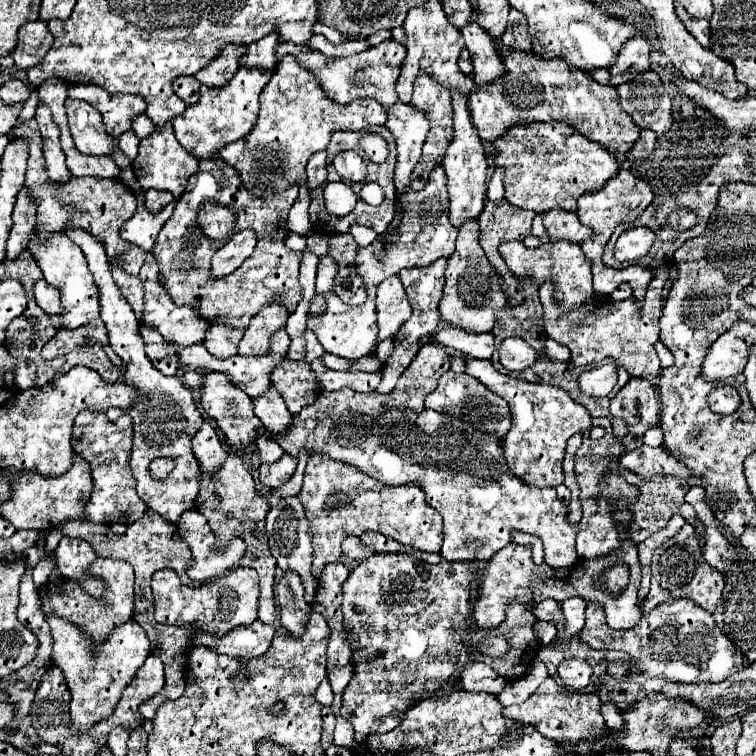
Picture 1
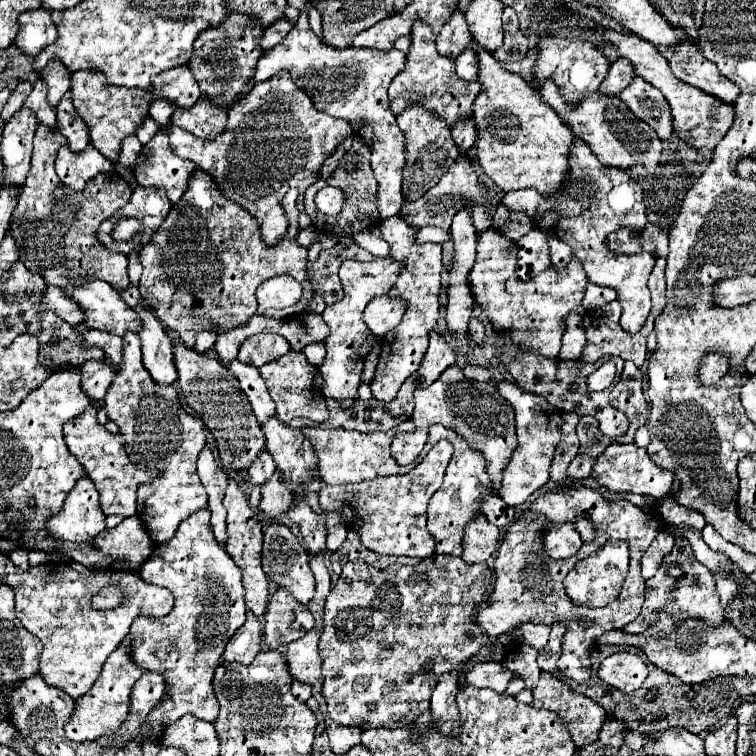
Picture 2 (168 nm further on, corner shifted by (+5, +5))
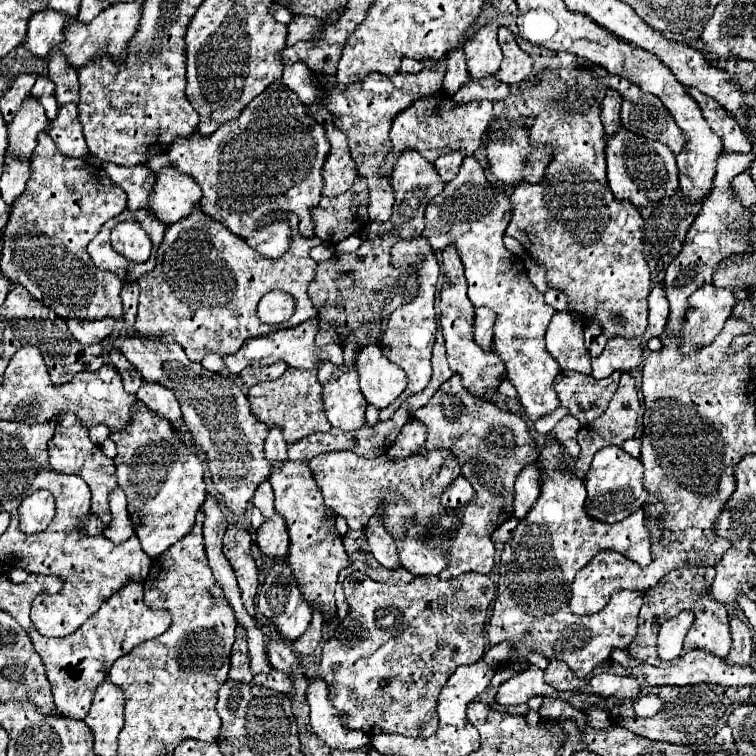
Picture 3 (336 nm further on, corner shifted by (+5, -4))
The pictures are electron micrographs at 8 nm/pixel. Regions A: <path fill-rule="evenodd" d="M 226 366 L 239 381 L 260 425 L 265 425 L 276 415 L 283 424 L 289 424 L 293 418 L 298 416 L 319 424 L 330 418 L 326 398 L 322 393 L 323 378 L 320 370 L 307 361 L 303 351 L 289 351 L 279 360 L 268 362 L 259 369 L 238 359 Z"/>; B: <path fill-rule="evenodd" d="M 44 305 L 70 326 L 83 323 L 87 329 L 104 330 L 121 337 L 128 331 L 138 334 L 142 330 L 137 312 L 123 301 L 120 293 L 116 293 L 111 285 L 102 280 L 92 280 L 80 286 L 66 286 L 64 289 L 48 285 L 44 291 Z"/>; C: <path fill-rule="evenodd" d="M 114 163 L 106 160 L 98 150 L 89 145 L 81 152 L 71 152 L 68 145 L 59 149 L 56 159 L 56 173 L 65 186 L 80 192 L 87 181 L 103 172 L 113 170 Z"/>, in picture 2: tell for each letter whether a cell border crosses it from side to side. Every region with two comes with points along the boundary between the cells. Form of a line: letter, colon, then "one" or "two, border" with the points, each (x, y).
A: two, border (259, 369), (258, 373), (266, 385), (270, 398), (274, 402), (276, 414)
B: two, border (64, 289), (83, 309), (83, 322)
C: one

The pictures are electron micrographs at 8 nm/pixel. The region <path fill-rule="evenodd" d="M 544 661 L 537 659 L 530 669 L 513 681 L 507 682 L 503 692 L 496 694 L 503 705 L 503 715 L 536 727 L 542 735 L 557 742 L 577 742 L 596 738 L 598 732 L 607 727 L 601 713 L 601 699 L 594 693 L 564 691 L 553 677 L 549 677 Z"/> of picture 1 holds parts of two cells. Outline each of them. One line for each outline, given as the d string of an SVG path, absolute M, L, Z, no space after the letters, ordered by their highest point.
M536 658L520 679L507 682L503 692L495 696L499 704L503 706L521 704L533 695L533 692L549 677L544 664L544 661Z
M551 676L523 703L503 706L503 715L536 727L542 735L557 742L596 738L598 732L607 727L601 713L600 697L594 693L564 691Z

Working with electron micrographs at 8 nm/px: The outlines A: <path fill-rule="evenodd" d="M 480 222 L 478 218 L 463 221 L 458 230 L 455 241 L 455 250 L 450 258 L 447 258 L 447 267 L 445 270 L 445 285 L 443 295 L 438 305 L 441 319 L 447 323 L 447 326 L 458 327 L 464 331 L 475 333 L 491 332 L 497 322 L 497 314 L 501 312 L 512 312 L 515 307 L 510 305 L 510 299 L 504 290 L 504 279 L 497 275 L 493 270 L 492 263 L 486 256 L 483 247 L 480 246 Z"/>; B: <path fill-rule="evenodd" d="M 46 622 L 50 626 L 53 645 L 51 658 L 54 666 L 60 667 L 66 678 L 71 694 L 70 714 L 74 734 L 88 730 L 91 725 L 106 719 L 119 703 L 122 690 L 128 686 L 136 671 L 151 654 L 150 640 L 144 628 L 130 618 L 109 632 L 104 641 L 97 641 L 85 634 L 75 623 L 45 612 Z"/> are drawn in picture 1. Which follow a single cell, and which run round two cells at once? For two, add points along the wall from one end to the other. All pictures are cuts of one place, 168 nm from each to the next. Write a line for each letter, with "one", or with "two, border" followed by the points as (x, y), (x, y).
A: one
B: one

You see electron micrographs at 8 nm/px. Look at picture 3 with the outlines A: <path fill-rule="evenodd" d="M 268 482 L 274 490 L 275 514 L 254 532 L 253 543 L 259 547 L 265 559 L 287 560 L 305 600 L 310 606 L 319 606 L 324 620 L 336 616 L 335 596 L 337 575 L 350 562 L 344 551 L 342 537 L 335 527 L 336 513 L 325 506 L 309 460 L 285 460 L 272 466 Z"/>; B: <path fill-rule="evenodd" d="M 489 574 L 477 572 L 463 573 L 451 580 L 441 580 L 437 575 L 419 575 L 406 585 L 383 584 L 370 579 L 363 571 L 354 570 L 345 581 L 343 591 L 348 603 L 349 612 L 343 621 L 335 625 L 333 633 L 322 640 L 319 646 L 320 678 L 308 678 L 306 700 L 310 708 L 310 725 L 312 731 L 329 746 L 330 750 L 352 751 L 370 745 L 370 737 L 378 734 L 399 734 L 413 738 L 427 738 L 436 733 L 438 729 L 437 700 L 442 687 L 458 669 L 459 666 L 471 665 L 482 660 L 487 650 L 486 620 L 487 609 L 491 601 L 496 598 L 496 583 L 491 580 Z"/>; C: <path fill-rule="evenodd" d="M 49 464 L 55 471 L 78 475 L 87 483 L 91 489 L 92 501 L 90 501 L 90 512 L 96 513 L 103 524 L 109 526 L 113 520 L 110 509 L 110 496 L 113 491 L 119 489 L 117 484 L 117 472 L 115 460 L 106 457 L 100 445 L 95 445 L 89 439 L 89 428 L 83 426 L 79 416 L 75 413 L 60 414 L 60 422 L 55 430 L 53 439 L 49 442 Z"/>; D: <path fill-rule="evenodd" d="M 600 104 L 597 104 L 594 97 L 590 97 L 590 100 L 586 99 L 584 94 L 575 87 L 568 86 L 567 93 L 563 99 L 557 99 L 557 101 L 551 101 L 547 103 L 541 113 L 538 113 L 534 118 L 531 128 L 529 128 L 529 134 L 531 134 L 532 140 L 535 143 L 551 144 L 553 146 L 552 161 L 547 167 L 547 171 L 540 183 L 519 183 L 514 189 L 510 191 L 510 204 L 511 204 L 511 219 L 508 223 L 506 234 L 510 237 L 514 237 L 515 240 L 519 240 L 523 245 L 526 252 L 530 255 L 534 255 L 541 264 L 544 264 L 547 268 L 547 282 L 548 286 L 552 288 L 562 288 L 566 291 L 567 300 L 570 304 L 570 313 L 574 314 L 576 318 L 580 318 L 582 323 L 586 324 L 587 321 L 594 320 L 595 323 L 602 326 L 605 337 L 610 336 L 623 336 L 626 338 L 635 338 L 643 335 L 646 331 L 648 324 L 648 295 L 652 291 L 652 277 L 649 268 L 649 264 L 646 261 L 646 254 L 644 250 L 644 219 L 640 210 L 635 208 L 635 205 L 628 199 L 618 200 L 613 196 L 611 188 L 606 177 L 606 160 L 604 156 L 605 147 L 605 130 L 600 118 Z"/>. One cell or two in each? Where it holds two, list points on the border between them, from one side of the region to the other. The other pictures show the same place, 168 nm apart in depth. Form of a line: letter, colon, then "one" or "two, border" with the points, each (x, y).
A: two, border (275, 512), (286, 523), (289, 544), (286, 559)
B: two, border (320, 678), (327, 686), (328, 700), (341, 723), (348, 729), (362, 730), (369, 737)
C: one
D: one

